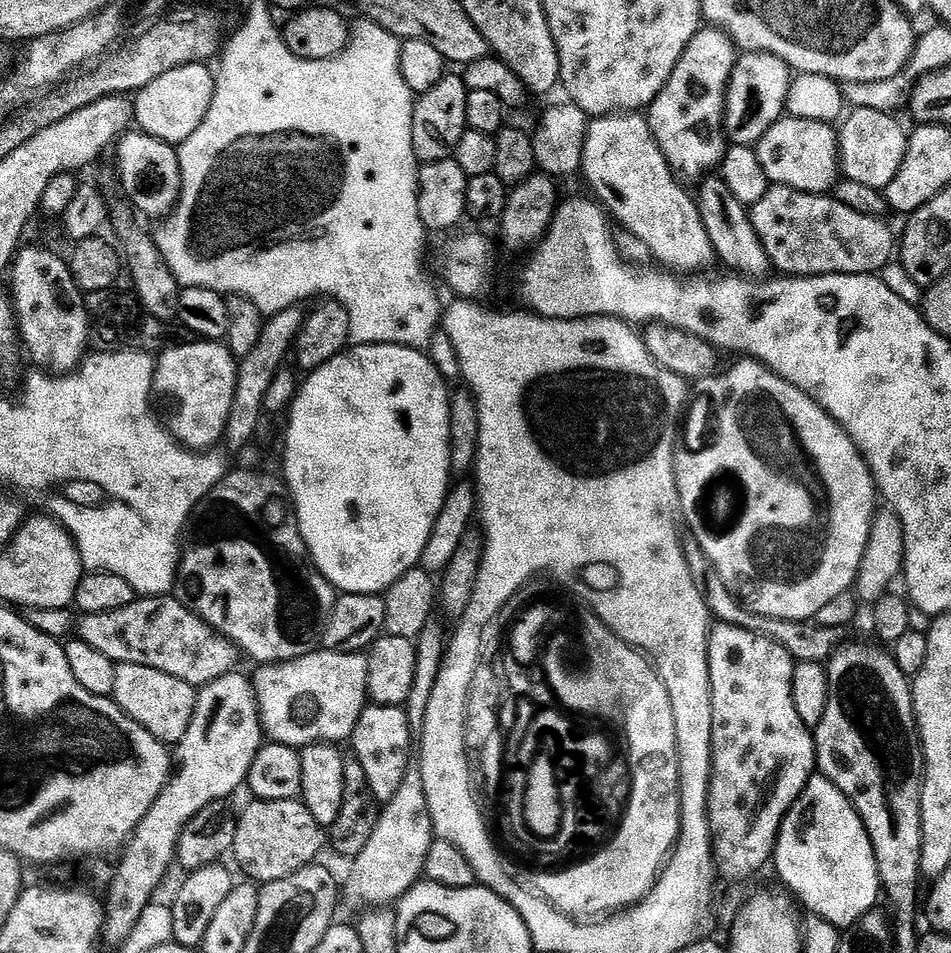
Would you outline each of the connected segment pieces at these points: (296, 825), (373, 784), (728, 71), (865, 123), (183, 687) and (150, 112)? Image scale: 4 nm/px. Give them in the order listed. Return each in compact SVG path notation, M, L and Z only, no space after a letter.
M253 799L251 803L245 806L240 821L235 821L236 837L231 849L249 881L263 886L290 878L290 874L307 864L317 863L319 856L316 855L326 848L326 828L314 822L314 816L303 802Z
M369 703L358 718L350 737L351 755L360 763L360 771L366 774L366 782L377 801L394 798L410 767L408 750L414 746L414 731L403 707L395 704Z
M711 26L701 27L688 43L678 66L674 66L674 74L670 74L658 98L648 105L648 128L677 177L685 176L696 182L723 164L726 151L722 131L724 91L728 89L737 59L738 49L725 32Z
M853 107L843 117L838 128L838 155L843 179L877 190L894 182L894 174L898 174L898 166L902 166L902 158L906 158L909 137L894 117L886 112L858 107Z
M137 664L116 665L114 690L111 695L117 706L134 722L138 722L138 726L142 726L151 736L169 746L179 745L181 738L186 734L186 730L190 726L190 718L194 718L196 694L197 689L193 685L182 682L182 678L174 678L162 670L154 670L150 666L138 666Z
M207 63L183 64L174 70L166 70L150 86L134 96L134 124L137 129L162 142L179 146L198 130L206 118L214 91L214 72Z

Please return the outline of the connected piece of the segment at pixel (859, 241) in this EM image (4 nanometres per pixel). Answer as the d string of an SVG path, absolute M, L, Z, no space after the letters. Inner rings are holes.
M784 184L769 187L758 202L751 205L750 215L754 234L766 250L773 269L788 278L798 276L863 276L879 273L894 256L892 232L876 216L867 216L860 208L851 208L836 200L832 194L800 192Z

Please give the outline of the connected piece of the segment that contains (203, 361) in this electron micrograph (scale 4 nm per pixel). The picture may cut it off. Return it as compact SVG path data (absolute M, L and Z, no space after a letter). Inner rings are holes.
M192 343L196 344L165 347L155 357L152 390L163 423L177 444L193 450L208 450L211 444L221 443L224 428L228 425L230 406L236 393L238 364L230 348L223 343Z

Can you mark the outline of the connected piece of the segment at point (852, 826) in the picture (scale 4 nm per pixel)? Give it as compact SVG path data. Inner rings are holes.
M813 774L806 782L800 797L784 816L780 833L776 839L774 865L776 872L784 882L785 889L797 901L804 903L804 908L817 920L824 920L838 930L845 930L851 924L861 923L862 917L876 907L882 896L882 885L878 874L878 862L870 834L862 822L855 806L848 801L846 794L834 786L826 777Z

